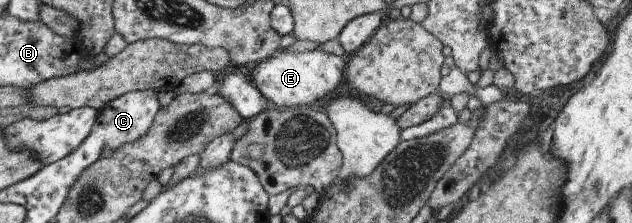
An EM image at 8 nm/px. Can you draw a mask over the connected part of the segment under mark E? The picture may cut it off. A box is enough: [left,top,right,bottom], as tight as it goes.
[244,49,346,108]

